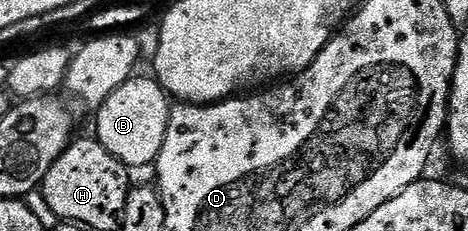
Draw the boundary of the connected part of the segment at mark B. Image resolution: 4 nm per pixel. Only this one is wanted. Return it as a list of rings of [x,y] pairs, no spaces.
[[[154,78],[125,80],[112,95],[97,109],[95,131],[99,143],[113,153],[128,169],[154,164],[165,141],[167,122],[171,116],[172,104],[161,84]]]

